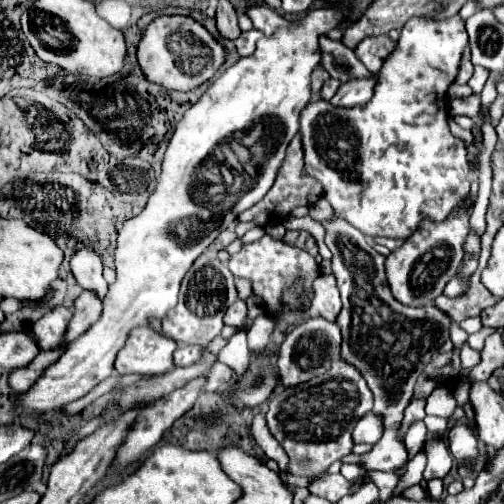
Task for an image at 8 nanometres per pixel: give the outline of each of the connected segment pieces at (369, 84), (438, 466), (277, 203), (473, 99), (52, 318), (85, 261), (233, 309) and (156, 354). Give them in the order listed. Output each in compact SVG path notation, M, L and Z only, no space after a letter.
M370 78L370 80L348 80L346 84L342 84L338 88L338 92L330 100L330 104L338 106L338 108L362 106L362 104L366 104L366 100L372 98L374 84L376 84L376 78Z
M428 432L424 452L428 456L428 464L426 464L426 470L424 470L424 480L444 478L450 472L450 466L452 466L452 456L446 448L446 442L438 434Z
M294 136L294 140L290 142L290 148L286 150L286 160L278 172L278 180L274 182L274 186L270 188L270 192L262 198L262 202L258 202L256 212L242 212L242 216L238 216L238 220L242 222L254 222L256 226L272 226L272 224L280 224L288 218L290 210L294 210L296 206L312 206L322 198L322 184L312 178L310 174L306 174L304 170L304 150L302 150L302 136Z
M472 94L464 100L452 100L450 102L450 116L468 116L476 118L480 114L480 96Z
M56 306L50 312L46 312L34 326L34 334L40 338L40 348L56 348L62 340L62 334L66 330L66 324L70 318L66 318L66 306Z
M78 250L70 260L70 270L76 282L94 292L102 302L108 296L108 282L102 276L102 262L94 250Z
M238 300L236 304L232 304L232 306L226 310L224 324L240 326L244 320L246 320L246 304L244 304L244 300Z
M148 326L132 328L126 344L116 356L114 368L118 374L164 374L172 364L176 342L154 332Z

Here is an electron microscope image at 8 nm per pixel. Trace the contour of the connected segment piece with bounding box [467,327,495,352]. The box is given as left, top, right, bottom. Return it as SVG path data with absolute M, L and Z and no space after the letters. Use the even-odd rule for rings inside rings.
M482 327L478 332L469 335L467 343L471 348L480 352L485 345L485 339L493 332L495 332L493 328Z

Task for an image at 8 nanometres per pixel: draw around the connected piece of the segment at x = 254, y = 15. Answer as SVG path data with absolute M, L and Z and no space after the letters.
M252 4L252 6L248 6L246 14L254 22L254 28L262 30L266 36L272 36L274 30L280 28L282 24L290 24L286 18L276 14L276 10L268 8L266 4Z

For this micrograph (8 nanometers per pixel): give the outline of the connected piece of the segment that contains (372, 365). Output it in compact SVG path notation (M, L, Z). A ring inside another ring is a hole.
M338 216L324 220L322 226L326 230L326 246L332 252L332 270L342 294L342 310L336 318L342 330L340 358L352 364L366 380L374 394L372 412L382 418L384 426L382 438L370 452L362 456L344 456L342 462L358 464L364 470L392 472L402 478L410 460L408 448L400 436L404 410L412 400L414 386L424 374L426 364L430 364L430 358L450 338L450 318L434 304L406 308L392 300L384 272L384 256L372 248L368 238Z

